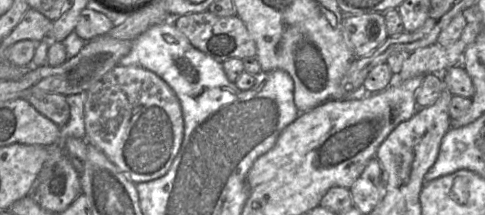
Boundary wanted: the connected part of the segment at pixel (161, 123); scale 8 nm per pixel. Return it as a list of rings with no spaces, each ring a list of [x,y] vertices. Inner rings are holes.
[[[118,64],[87,91],[85,129],[87,142],[98,147],[121,172],[138,184],[168,172],[183,141],[184,119],[179,99],[164,80],[142,67]]]

